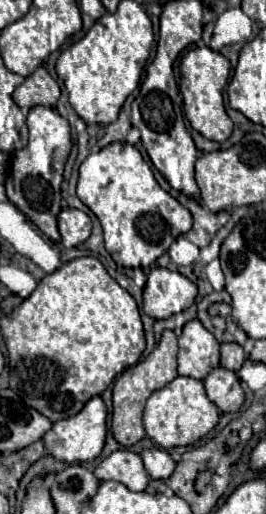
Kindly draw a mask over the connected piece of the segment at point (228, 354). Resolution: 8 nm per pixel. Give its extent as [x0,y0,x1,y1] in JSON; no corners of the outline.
[221,344,245,372]

